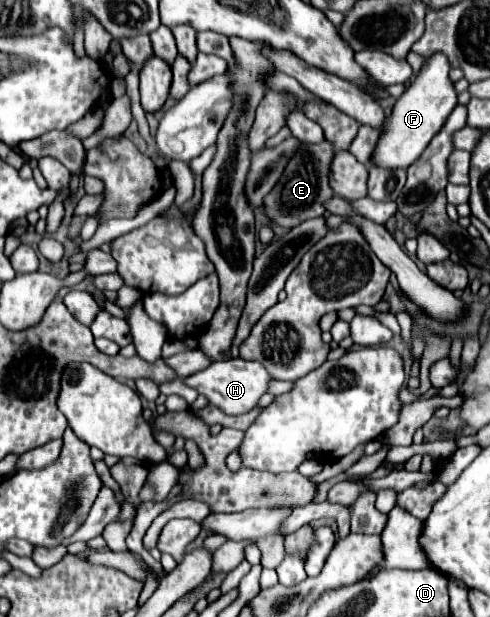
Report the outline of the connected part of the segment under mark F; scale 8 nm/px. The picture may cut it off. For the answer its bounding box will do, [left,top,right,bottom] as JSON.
[371,54,457,168]

